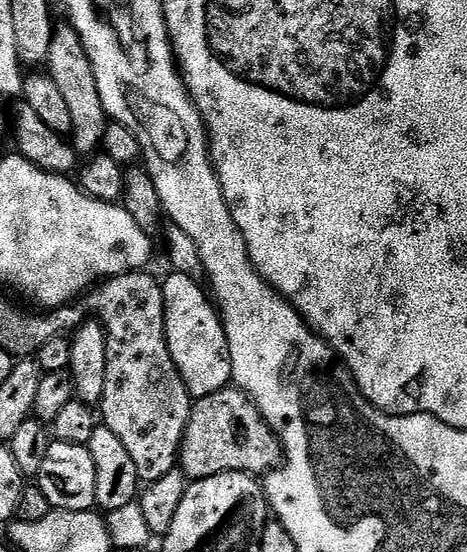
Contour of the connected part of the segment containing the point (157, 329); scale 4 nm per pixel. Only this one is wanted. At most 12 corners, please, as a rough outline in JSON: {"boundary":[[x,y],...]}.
{"boundary":[[148,271],[88,301],[108,341],[98,413],[141,482],[177,468],[194,404]]}

